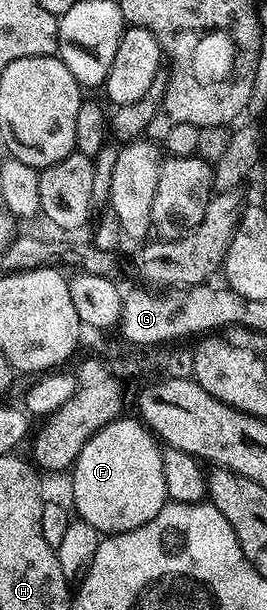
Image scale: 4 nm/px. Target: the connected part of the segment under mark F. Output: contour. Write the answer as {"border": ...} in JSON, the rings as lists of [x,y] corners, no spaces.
{"border":[[[122,415],[117,420],[107,423],[79,451],[76,463],[73,464],[73,505],[77,508],[76,516],[82,521],[91,523],[98,533],[112,535],[126,533],[143,527],[143,523],[151,523],[159,515],[159,511],[167,503],[168,489],[164,482],[163,449],[158,438],[154,436],[148,425],[140,420],[132,421],[128,415]]]}

